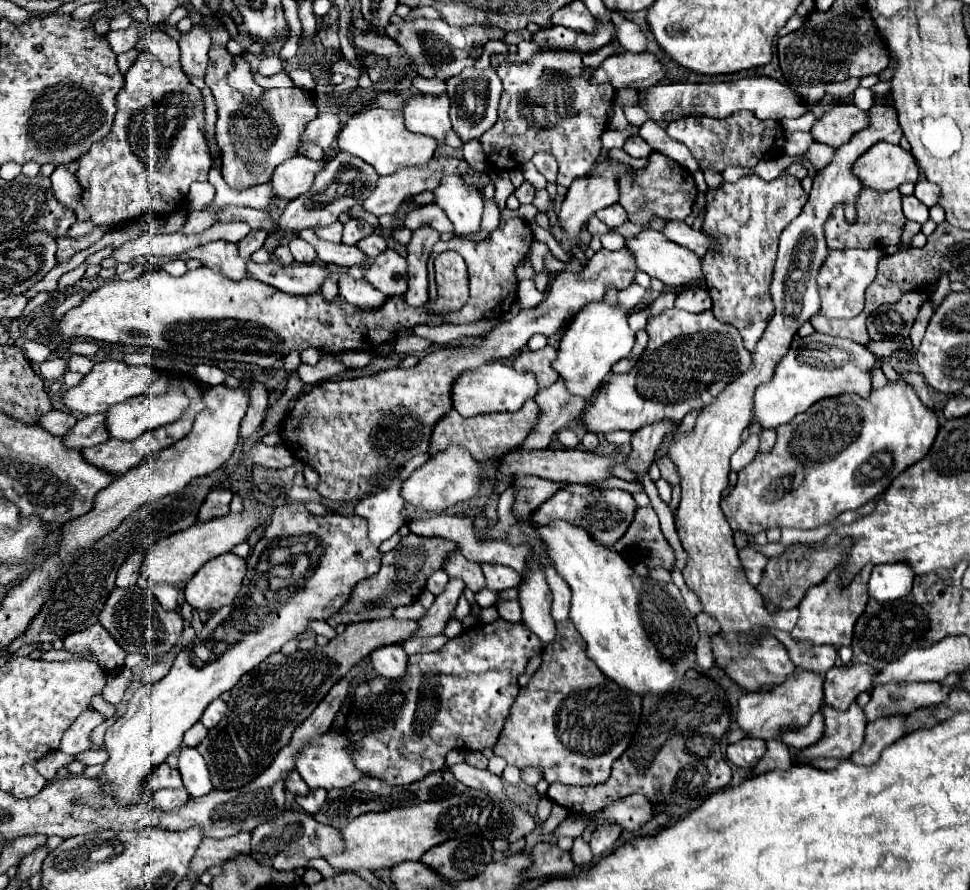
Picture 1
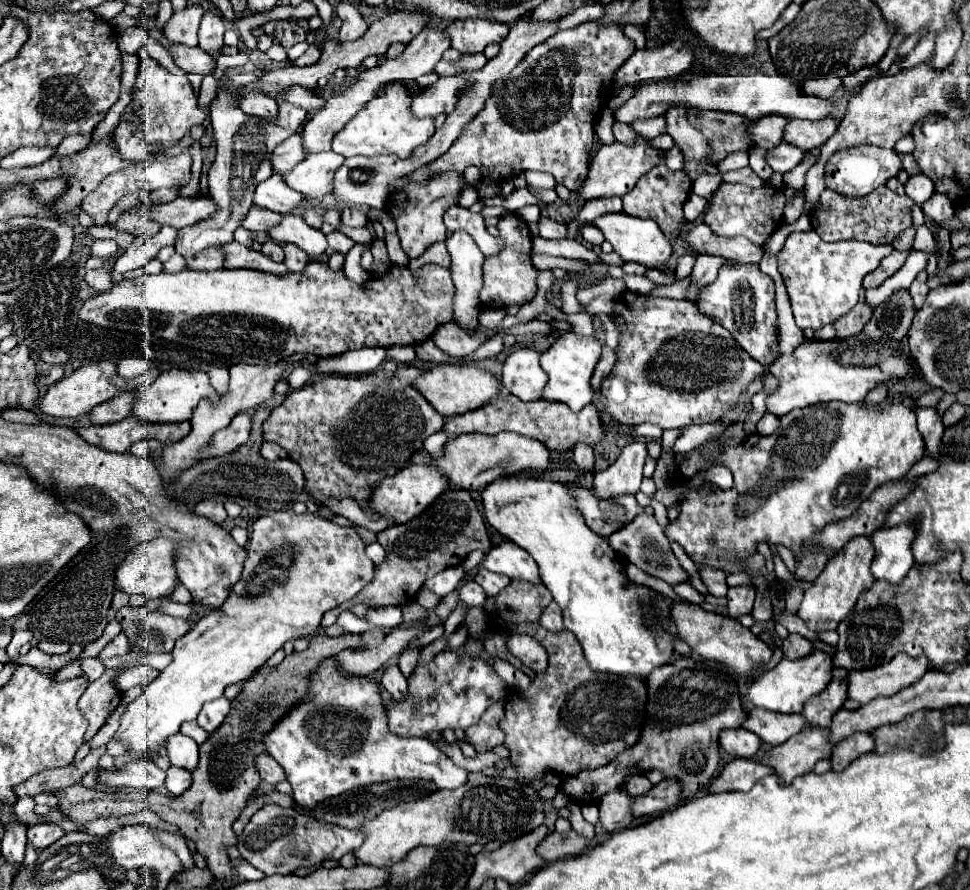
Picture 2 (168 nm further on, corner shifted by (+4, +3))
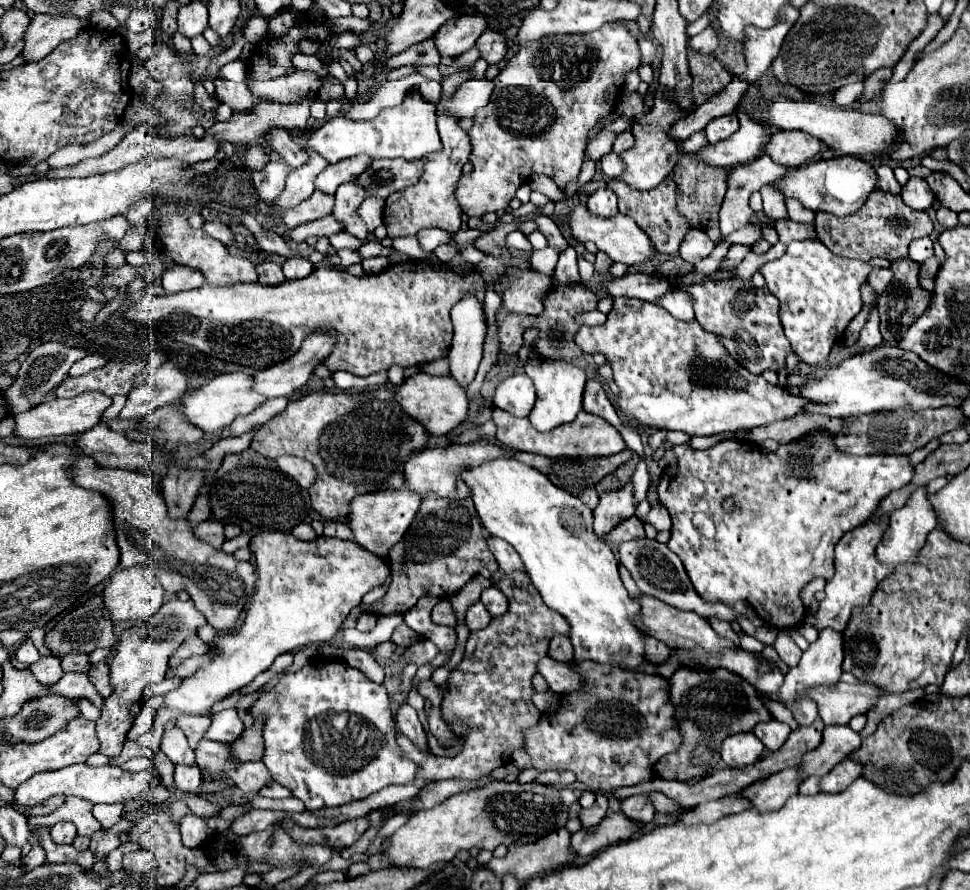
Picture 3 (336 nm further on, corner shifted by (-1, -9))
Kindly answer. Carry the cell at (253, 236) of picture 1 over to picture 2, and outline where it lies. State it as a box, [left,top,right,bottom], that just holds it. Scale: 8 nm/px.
[186,246,224,270]

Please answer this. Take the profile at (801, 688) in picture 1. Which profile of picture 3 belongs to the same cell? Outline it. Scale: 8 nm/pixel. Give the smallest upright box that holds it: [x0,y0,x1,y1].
[779,628,843,726]

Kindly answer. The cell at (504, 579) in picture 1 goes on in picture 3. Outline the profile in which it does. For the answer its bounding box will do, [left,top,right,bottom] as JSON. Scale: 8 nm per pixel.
[481,586,507,618]

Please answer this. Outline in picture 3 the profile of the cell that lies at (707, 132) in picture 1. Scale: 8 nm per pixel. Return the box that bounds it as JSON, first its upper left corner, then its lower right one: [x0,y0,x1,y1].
[705,114,739,144]

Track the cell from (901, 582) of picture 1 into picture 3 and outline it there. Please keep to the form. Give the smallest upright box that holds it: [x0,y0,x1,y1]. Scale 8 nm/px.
[875,488,937,568]

